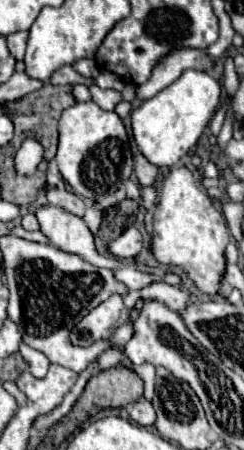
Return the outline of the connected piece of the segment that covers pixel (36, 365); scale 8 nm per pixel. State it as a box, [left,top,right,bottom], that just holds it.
[19,343,49,379]

